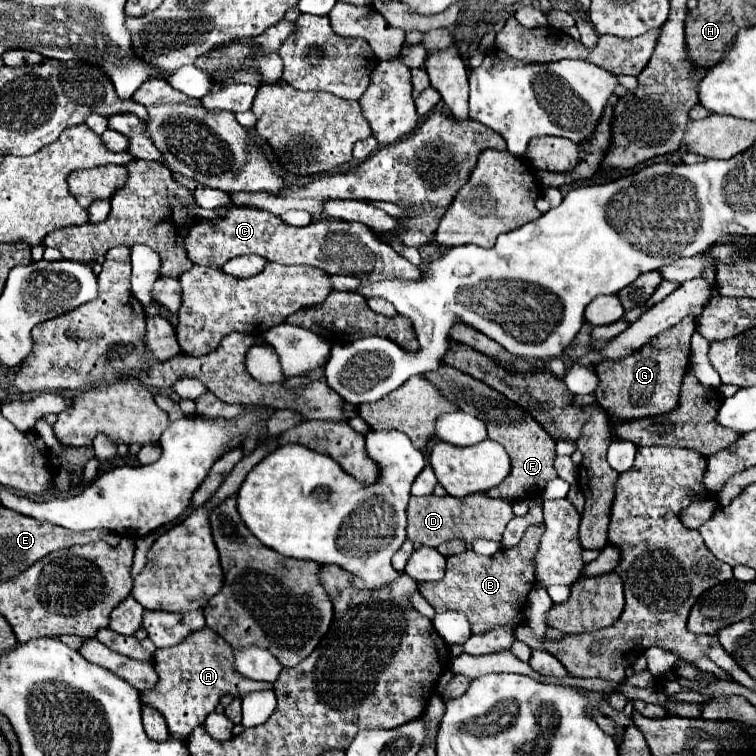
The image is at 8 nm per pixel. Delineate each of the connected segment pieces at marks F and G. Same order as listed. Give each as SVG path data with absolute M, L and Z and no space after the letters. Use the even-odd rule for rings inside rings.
M440 365L438 371L426 373L424 377L430 379L462 411L476 415L480 421L484 421L486 429L488 429L488 437L498 441L508 451L508 455L512 459L512 471L498 487L494 487L486 493L488 497L504 499L508 503L536 499L542 495L546 483L558 477L556 469L554 469L554 459L556 459L554 439L548 437L546 429L530 413L524 413L524 409L520 409L516 403L508 401L504 395L500 395L498 391L488 387L486 383L482 383L482 381L478 381L478 379L474 379L474 377L454 369L454 367Z
M684 317L672 329L652 337L644 347L620 361L604 361L594 371L600 379L594 395L600 407L614 421L632 421L670 413L678 407L680 383L690 363L690 339L696 331L696 319Z

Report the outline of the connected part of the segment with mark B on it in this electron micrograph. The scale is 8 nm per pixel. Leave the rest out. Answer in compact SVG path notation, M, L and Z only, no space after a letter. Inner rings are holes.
M534 525L526 531L520 545L512 549L500 549L490 557L478 555L472 549L452 555L448 557L444 579L438 583L420 583L418 591L438 613L446 609L464 611L474 635L484 635L506 625L512 625L512 629L516 629L516 625L522 619L528 593L536 583L532 557L538 551L542 533L544 525Z

